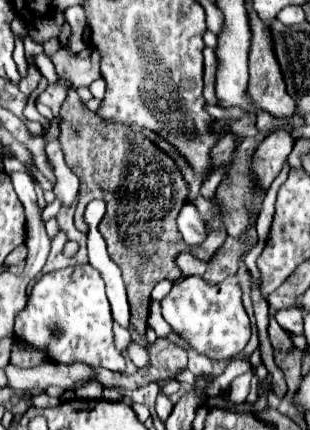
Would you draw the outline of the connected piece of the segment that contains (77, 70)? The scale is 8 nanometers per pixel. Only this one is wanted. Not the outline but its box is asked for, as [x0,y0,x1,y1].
[44,38,100,90]

